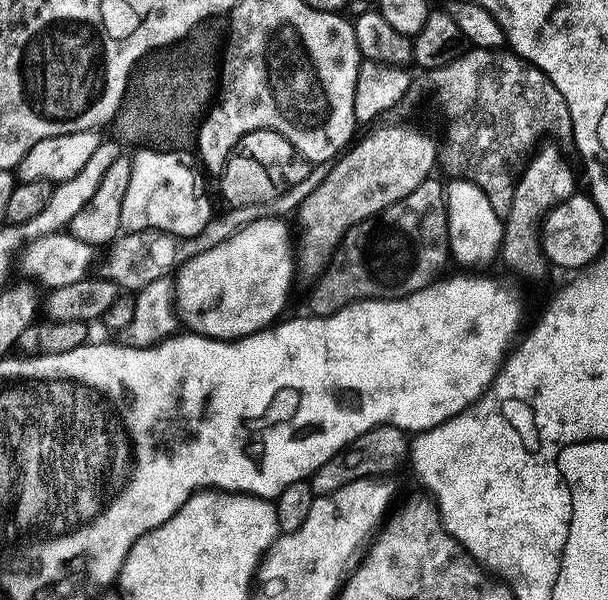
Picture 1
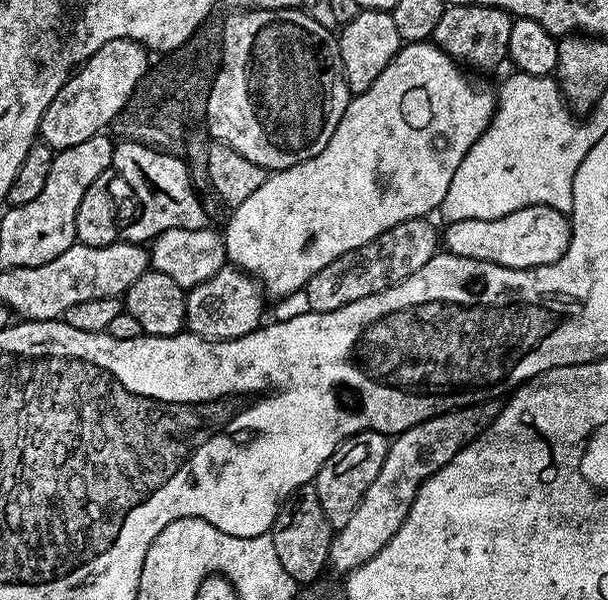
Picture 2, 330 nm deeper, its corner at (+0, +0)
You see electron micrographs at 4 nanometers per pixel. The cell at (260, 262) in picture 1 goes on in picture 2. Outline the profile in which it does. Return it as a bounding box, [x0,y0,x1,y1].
[222,43,497,297]

